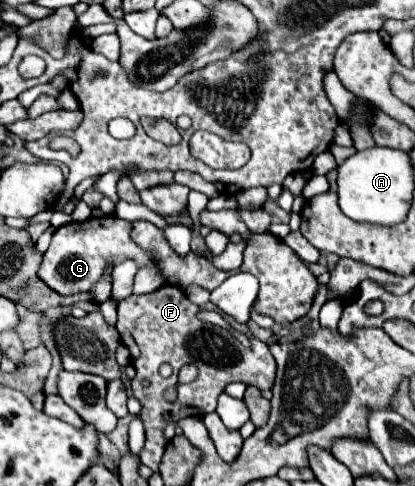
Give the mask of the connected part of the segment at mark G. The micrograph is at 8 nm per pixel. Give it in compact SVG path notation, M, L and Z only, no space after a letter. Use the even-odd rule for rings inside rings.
M91 216L89 220L83 222L69 222L55 230L53 240L43 256L39 276L55 292L63 296L71 296L91 290L101 280L107 266L117 266L123 260L133 260L139 268L149 264L159 266L155 254L151 250L141 248L131 238L131 230L133 224L117 216Z

